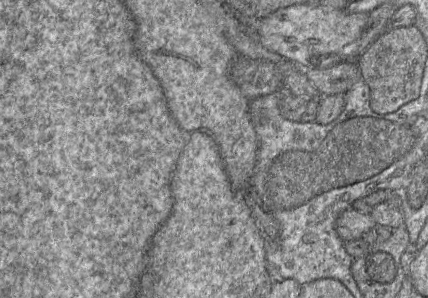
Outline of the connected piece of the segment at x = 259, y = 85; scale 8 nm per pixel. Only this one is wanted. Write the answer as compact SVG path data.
M240 54L233 59L229 76L249 101L272 94L283 86L282 75L275 64Z

